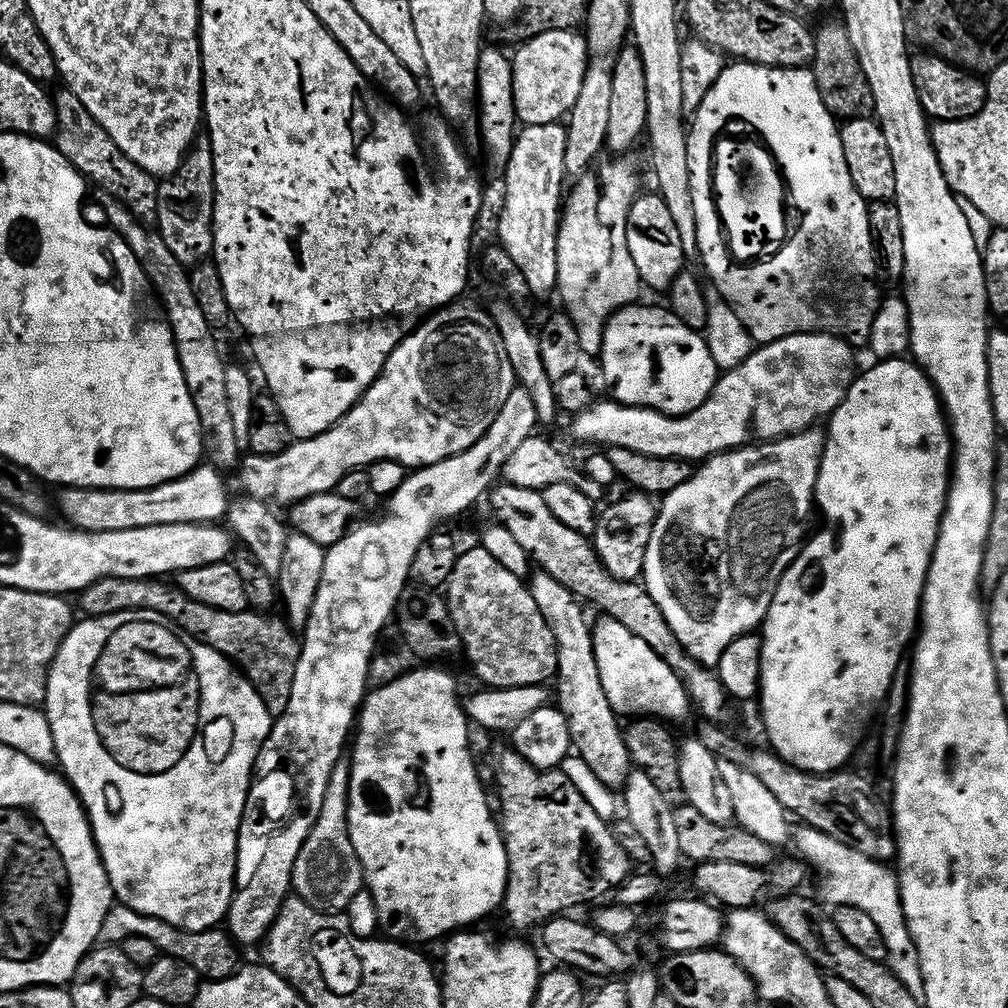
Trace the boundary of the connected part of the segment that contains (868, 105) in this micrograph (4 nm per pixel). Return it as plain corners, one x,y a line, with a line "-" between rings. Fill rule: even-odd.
843,23
824,24
815,29
816,57
812,59
810,68
816,73
818,90
822,94
822,102
832,111
837,121
867,120
876,111
874,90
870,90
870,82
862,70
862,62
858,62
858,54
850,42
850,34

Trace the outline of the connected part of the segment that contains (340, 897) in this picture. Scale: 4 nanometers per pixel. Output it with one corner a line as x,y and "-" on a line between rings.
341,758
330,774
330,786
326,786
326,798
316,825
310,830
298,862
294,862
292,887
295,895
305,900
311,908
329,914
347,913
354,896
365,891
364,871
360,866
348,825
348,795
352,769
347,759

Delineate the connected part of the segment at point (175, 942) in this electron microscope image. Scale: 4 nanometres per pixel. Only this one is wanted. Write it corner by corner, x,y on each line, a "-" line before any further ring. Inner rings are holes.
117,903
106,914
106,922
102,922
99,943
104,946
118,946
126,942
126,938
146,938
146,942
154,942
154,946
158,946
160,953
189,964
201,978
208,982
230,978
242,964
239,954
236,953
238,945
227,931
184,932
173,924
167,924
153,916
138,914
124,904

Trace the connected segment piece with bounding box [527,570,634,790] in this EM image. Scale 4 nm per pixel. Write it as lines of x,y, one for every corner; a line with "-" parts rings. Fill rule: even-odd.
539,570
531,573
527,586
542,618
550,626
550,634
556,643
558,666
554,685
556,684
556,692
560,695
558,707
566,714
566,722
570,726
575,755
584,760
586,766
594,770
594,774
598,774
598,782
613,790
623,789
628,783
628,774
633,771
634,765
624,741
618,713
610,706
606,692
602,690
598,658
594,654
592,628
590,620
588,624
587,618
584,617
585,605
573,592
566,590
562,582
550,578
550,574

